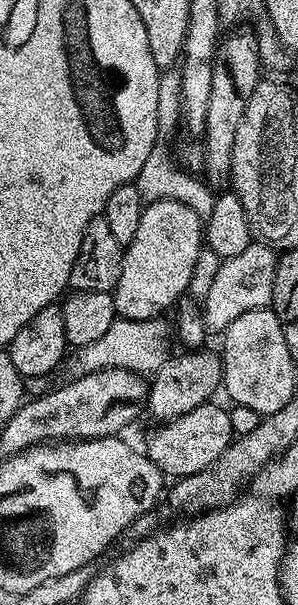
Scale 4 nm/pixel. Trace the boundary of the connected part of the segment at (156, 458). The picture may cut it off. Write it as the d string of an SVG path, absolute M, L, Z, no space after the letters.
M215 401L205 402L197 409L189 409L189 413L168 419L162 425L164 427L157 428L148 437L145 454L167 477L201 473L201 469L213 465L213 461L217 461L217 457L221 457L221 453L225 453L225 449L233 441L231 412L226 406L218 407Z

